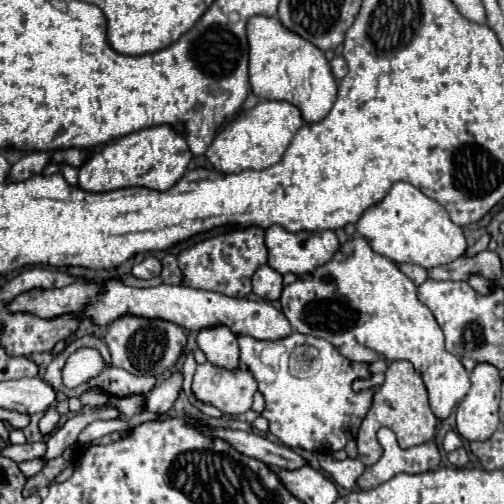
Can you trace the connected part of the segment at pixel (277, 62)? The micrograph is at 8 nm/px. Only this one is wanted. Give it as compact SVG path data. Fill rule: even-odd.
M252 17L246 25L248 43L250 43L250 87L252 93L268 101L288 101L296 105L302 113L304 123L322 121L332 109L338 83L330 71L330 63L324 53L302 39L296 33L290 33L276 17Z

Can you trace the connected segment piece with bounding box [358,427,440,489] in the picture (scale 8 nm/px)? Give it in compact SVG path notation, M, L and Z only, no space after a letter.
M386 427L378 431L378 441L384 447L384 455L376 465L366 467L364 475L358 479L360 489L378 487L398 473L424 473L438 467L440 463L440 453L434 441L410 449L400 449L396 435Z

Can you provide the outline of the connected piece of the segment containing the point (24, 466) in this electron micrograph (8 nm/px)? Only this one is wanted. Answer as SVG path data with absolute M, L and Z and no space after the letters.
M32 459L32 461L24 461L24 463L18 463L20 471L30 477L30 475L36 475L40 471L40 467L44 467L44 461L42 459Z

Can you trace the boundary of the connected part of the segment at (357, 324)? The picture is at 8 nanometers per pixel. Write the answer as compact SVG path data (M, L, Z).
M366 237L348 239L326 265L314 269L310 279L286 285L280 303L292 329L330 341L350 361L410 361L424 379L430 407L440 419L448 417L470 389L468 371L444 349L440 325L432 311L418 301L416 285L394 261L374 253Z

